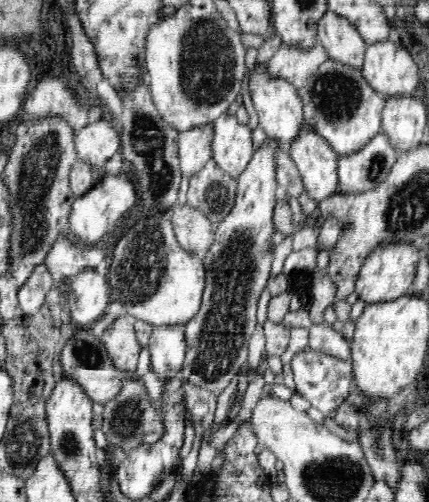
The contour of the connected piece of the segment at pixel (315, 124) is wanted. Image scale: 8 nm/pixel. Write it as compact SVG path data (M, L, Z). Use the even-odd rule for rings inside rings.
M324 61L298 90L307 125L326 141L336 155L346 157L368 145L381 129L386 99L368 84L362 70L340 62Z

